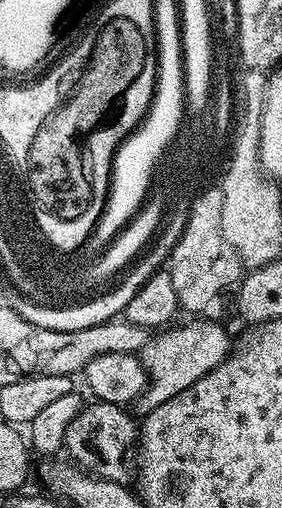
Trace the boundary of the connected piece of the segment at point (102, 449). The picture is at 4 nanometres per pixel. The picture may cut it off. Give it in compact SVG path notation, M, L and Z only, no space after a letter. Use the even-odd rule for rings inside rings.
M99 400L89 401L70 420L70 428L66 428L64 437L64 450L67 457L82 470L87 470L89 474L95 474L97 478L105 478L111 482L131 483L134 478L134 451L138 446L138 422L127 414L125 407L118 402L102 402Z

